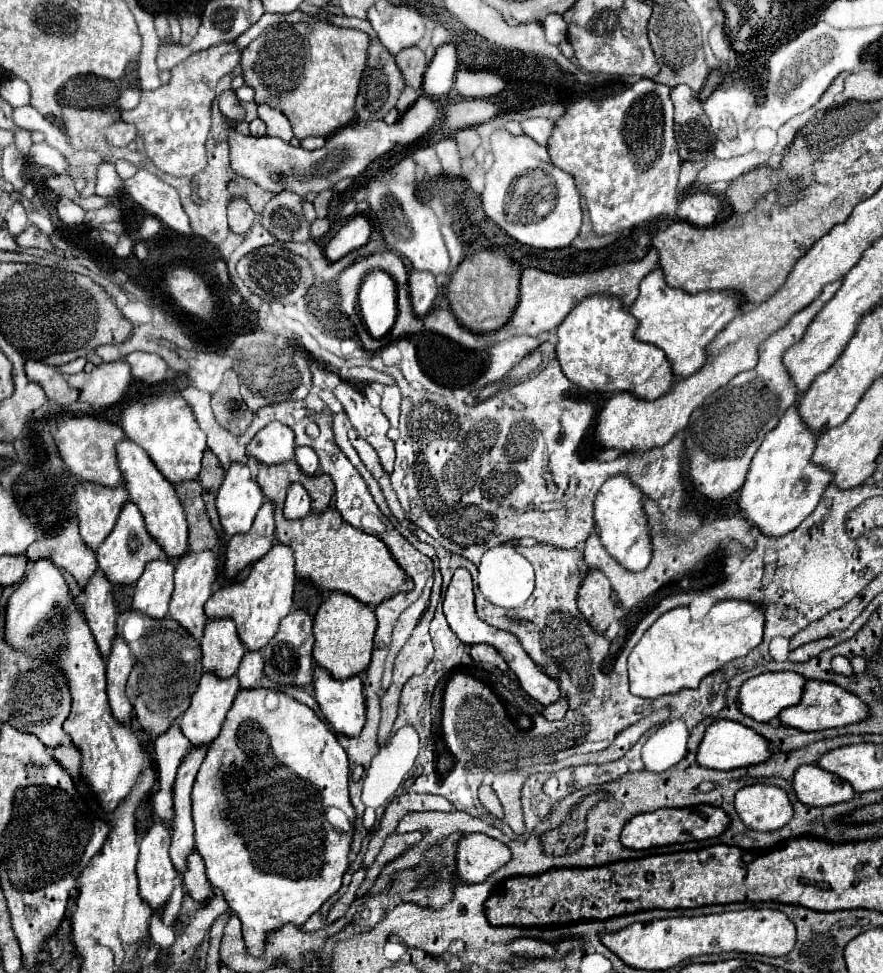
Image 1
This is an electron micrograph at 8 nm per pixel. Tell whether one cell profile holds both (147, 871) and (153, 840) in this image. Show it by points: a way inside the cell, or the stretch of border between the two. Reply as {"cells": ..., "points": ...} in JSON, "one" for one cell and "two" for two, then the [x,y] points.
{"cells":"one","points":[[147,862]]}

